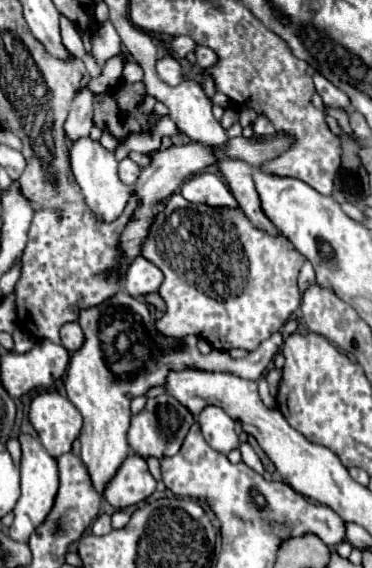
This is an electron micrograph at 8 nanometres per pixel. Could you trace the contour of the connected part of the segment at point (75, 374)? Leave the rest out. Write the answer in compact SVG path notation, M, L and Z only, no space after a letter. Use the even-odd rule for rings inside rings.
M117 292L107 298L101 306L93 310L81 310L79 326L85 330L85 346L71 356L67 370L67 398L83 416L81 430L81 460L87 468L95 492L103 494L107 484L113 480L125 458L129 456L129 446L125 434L129 430L131 410L129 404L135 396L143 396L151 386L163 386L165 370L181 370L181 366L197 366L199 370L231 372L245 380L257 380L262 402L269 409L276 407L276 399L270 394L269 386L263 376L267 364L275 358L283 344L281 332L271 334L257 350L249 352L241 360L233 360L227 352L213 350L203 356L197 350L197 336L185 338L161 338L153 330L149 310L145 302L129 296L127 292Z

